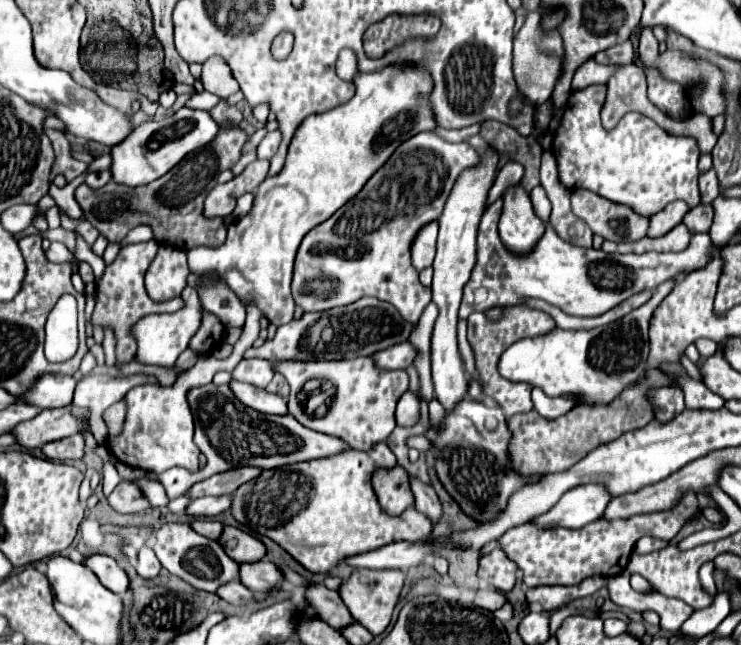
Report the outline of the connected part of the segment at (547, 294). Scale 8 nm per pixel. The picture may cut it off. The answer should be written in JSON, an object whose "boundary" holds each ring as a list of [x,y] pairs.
{"boundary":[[[502,198],[497,199],[486,209],[480,221],[478,261],[470,281],[464,287],[464,297],[458,313],[460,319],[468,319],[468,315],[474,311],[486,311],[502,305],[520,305],[524,297],[544,299],[546,303],[560,307],[568,315],[598,317],[614,309],[634,293],[654,289],[666,279],[682,277],[712,261],[714,243],[708,233],[694,235],[690,247],[680,253],[648,251],[642,255],[608,255],[602,249],[580,249],[578,245],[568,245],[568,241],[556,237],[550,225],[546,225],[544,237],[528,257],[514,257],[498,237],[502,206]]]}

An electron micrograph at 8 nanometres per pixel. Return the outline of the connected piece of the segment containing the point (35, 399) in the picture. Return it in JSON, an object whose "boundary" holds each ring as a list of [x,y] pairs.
{"boundary":[[[46,373],[36,379],[36,385],[22,393],[18,401],[26,401],[40,407],[64,407],[72,401],[72,393],[76,387],[76,377],[70,375],[54,375]]]}

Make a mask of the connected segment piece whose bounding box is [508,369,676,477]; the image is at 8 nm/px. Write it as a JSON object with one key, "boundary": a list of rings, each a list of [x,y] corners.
{"boundary":[[[646,369],[638,385],[628,387],[610,405],[580,403],[576,405],[576,409],[570,409],[568,413],[552,421],[540,417],[534,409],[528,413],[516,413],[516,417],[508,419],[508,429],[512,433],[512,439],[510,439],[512,469],[516,469],[516,473],[520,473],[522,477],[548,475],[548,473],[560,473],[564,469],[570,469],[574,463],[578,463],[588,451],[596,449],[598,445],[608,443],[626,431],[648,425],[654,419],[654,409],[650,405],[648,391],[658,387],[674,387],[674,385],[676,385],[676,379],[666,375],[664,371]]]}

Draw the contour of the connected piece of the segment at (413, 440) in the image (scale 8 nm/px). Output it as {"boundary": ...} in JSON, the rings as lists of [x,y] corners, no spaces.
{"boundary":[[[415,436],[408,439],[408,447],[426,452],[433,449],[433,444],[426,436]]]}

